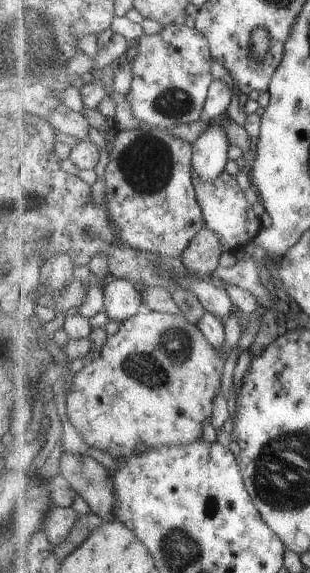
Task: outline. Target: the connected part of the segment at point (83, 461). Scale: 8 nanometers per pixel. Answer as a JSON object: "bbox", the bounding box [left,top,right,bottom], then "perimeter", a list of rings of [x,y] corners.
{"bbox":[61,453,118,523],"perimeter":[[[68,453],[61,458],[61,473],[106,523],[118,520],[115,516],[115,486],[108,467],[94,457]]]}

